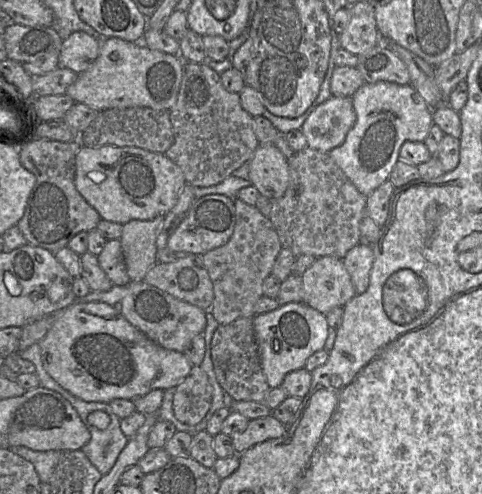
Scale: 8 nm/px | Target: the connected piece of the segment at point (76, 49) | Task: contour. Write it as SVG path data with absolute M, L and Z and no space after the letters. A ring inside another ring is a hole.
M83 31L72 32L64 36L59 66L69 68L77 74L87 70L99 54L100 39Z

